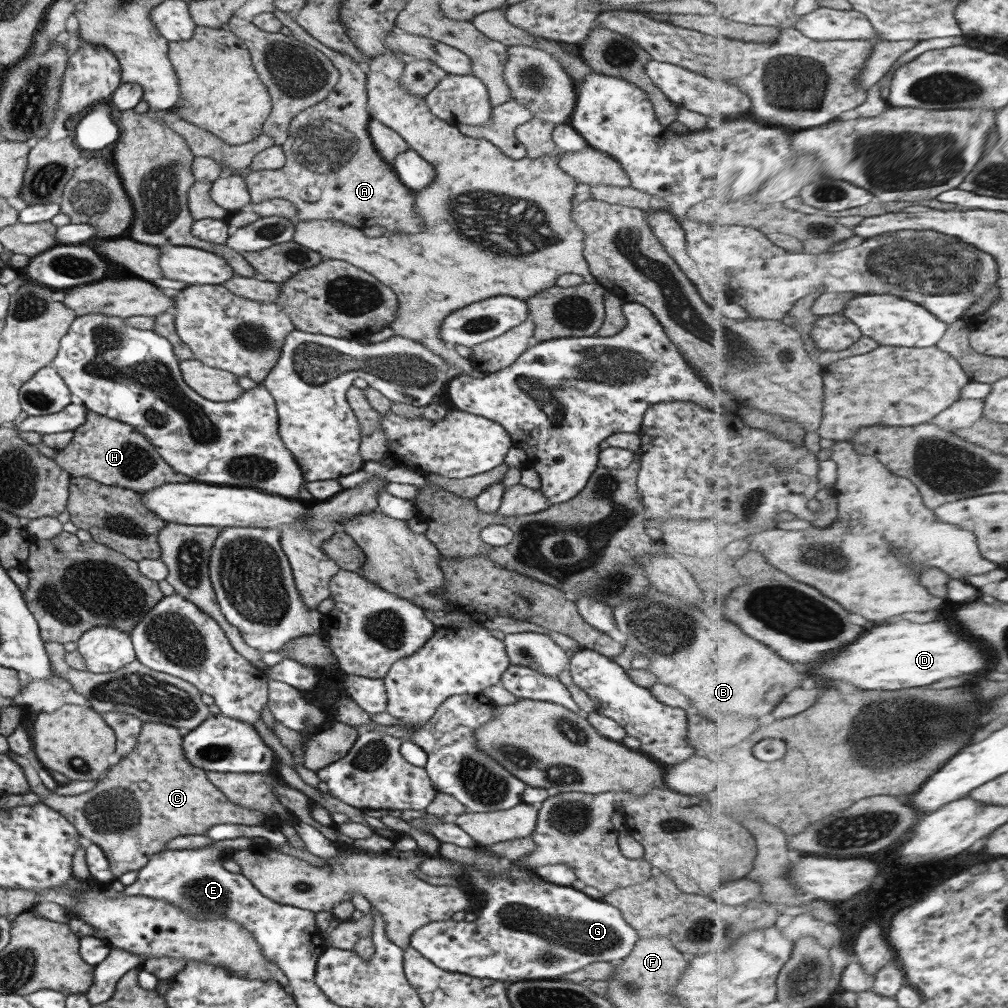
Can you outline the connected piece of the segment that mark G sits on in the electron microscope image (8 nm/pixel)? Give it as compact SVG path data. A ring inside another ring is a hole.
M441 856L423 859L419 872L425 876L450 878L463 883L464 888L481 892L483 906L473 921L435 921L427 923L409 935L409 947L414 948L432 965L450 973L501 981L503 984L523 980L558 980L559 976L577 972L593 962L621 960L631 952L638 934L623 920L620 912L609 903L593 899L569 886L556 886L541 880L533 870L503 861L505 872L495 874L479 870Z

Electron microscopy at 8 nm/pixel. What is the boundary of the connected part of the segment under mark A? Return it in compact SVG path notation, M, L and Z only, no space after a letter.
M272 6L271 12L295 40L316 48L339 72L331 92L317 104L295 114L287 125L287 138L281 148L288 166L277 170L255 170L244 176L250 202L280 198L295 206L295 219L335 220L353 228L385 228L383 236L411 234L419 222L413 214L413 194L401 184L391 165L377 154L367 134L370 118L366 111L366 73L348 56L331 50L309 36L295 20L293 13L281 12Z

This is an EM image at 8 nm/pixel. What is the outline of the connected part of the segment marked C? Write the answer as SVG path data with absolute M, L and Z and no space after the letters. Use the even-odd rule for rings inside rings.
M144 722L141 725L139 736L133 747L133 751L121 758L105 776L91 790L78 795L57 795L43 787L39 782L37 772L31 764L21 755L14 755L9 751L6 756L20 766L25 781L32 793L41 797L43 805L55 810L62 818L69 821L78 832L83 842L96 844L109 863L109 871L113 874L113 880L117 880L124 872L138 871L145 866L149 857L157 852L165 851L165 844L171 838L177 836L205 835L205 830L216 824L238 824L254 827L261 825L264 818L259 810L250 810L238 806L209 783L207 772L194 768L186 762L181 751L181 736L183 732L174 726L159 724L158 722Z

